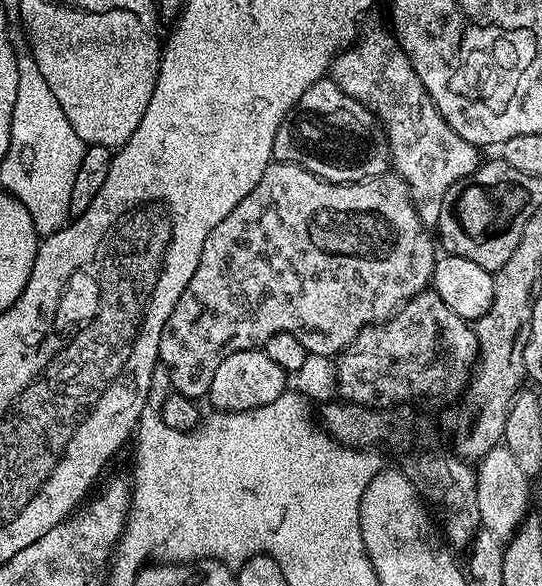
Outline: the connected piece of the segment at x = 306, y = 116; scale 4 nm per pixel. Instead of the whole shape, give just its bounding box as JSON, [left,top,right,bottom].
[274,77,391,183]

